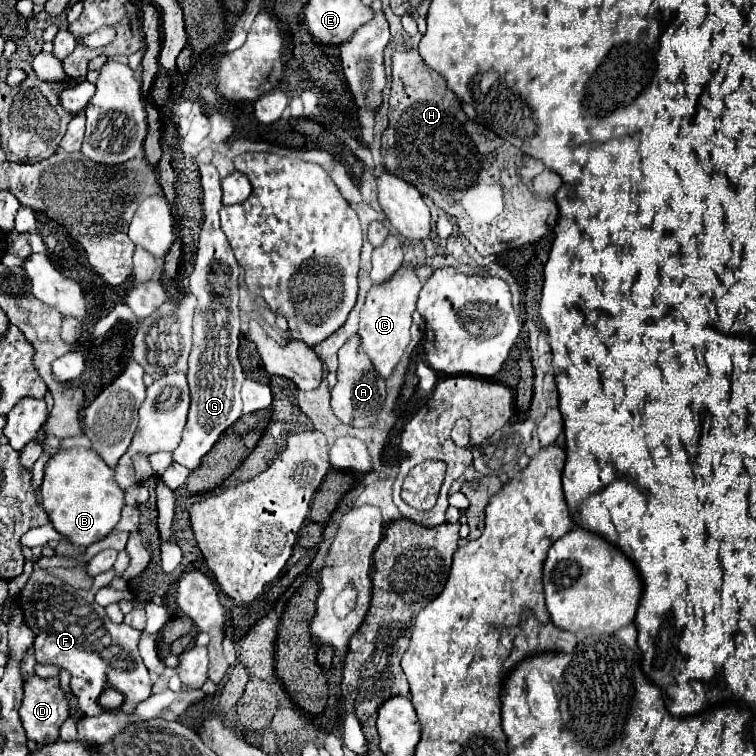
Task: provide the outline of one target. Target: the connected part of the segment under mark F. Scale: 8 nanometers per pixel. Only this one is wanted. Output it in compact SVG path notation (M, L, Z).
M34 568L30 580L22 588L22 608L28 626L36 632L34 652L38 664L52 664L70 672L70 688L78 696L80 710L86 716L98 716L104 712L98 704L104 684L124 694L120 710L126 714L134 712L134 708L150 696L152 680L138 654L142 632L126 624L114 624L106 610L94 602L92 588L76 590L56 576L46 574L46 570Z

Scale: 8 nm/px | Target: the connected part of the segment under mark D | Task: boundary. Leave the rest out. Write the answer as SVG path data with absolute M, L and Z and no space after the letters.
M32 676L24 680L20 720L28 740L34 740L36 744L56 742L60 726L68 716L68 702L56 678L44 680Z

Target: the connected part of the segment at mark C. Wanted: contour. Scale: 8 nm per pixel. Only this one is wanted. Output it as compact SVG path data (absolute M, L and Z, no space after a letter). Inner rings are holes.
M400 268L386 284L372 286L360 314L360 330L358 336L362 340L362 348L366 356L372 360L374 370L388 378L394 372L394 366L400 362L408 342L410 342L410 326L412 326L412 312L416 310L418 294L420 294L420 280L414 268Z

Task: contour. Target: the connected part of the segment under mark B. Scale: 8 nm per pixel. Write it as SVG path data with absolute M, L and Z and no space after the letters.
M88 448L58 450L46 464L40 496L42 508L46 510L54 530L78 550L86 550L90 544L106 538L108 532L118 524L120 512L126 506L126 496L114 480L114 470Z

